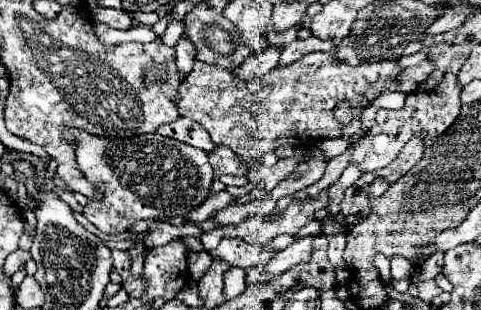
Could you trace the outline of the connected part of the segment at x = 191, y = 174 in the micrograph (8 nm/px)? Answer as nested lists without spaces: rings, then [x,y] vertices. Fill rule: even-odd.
[[[66,130],[66,134],[78,144],[76,156],[80,170],[104,194],[102,202],[90,200],[84,210],[84,216],[104,234],[126,232],[134,222],[146,218],[188,216],[192,208],[208,198],[208,190],[214,182],[214,168],[204,150],[156,132],[116,140],[96,138],[82,130]]]

